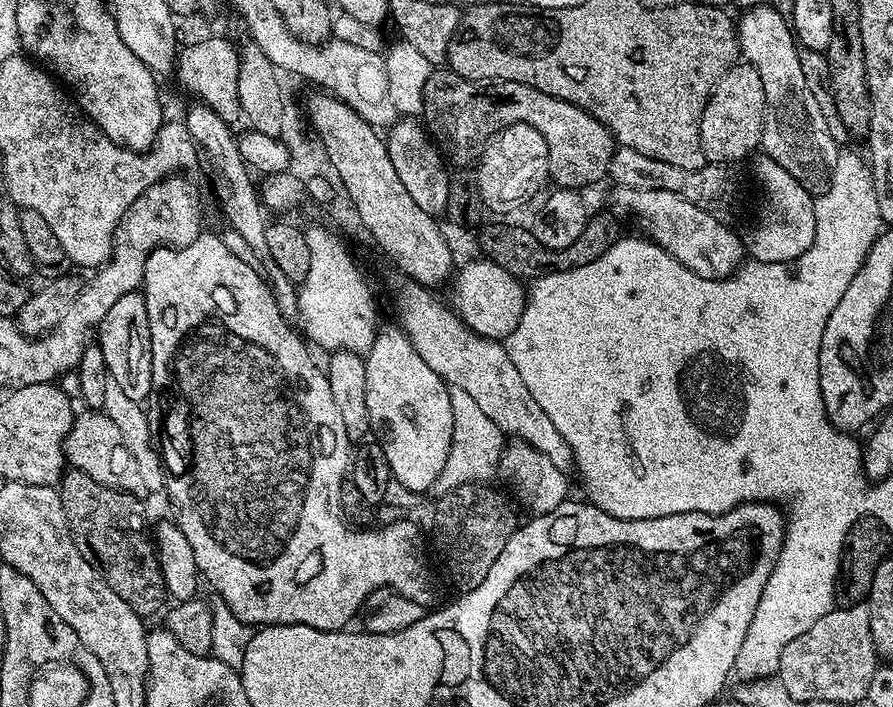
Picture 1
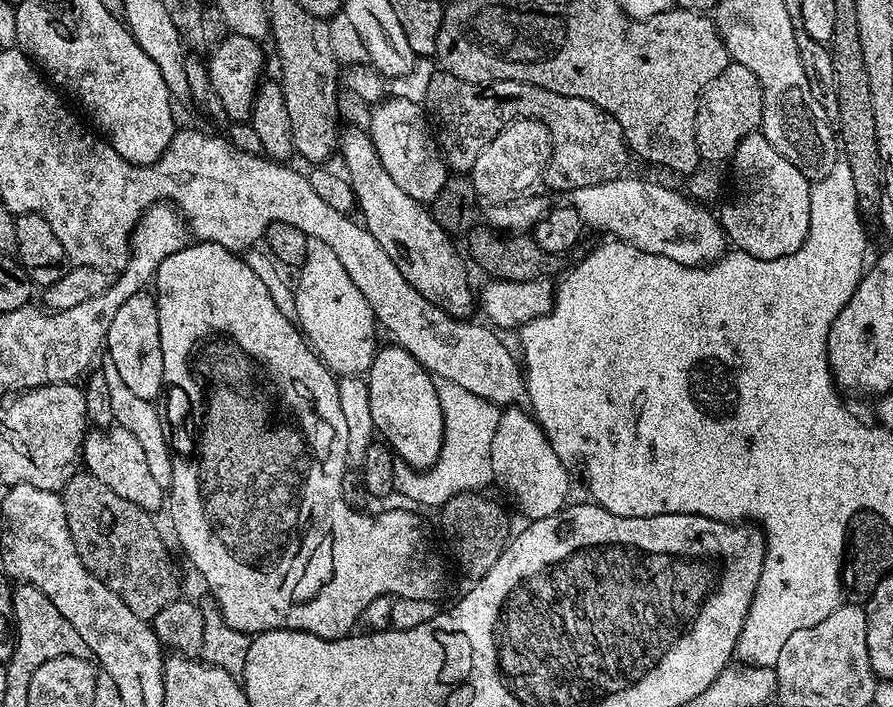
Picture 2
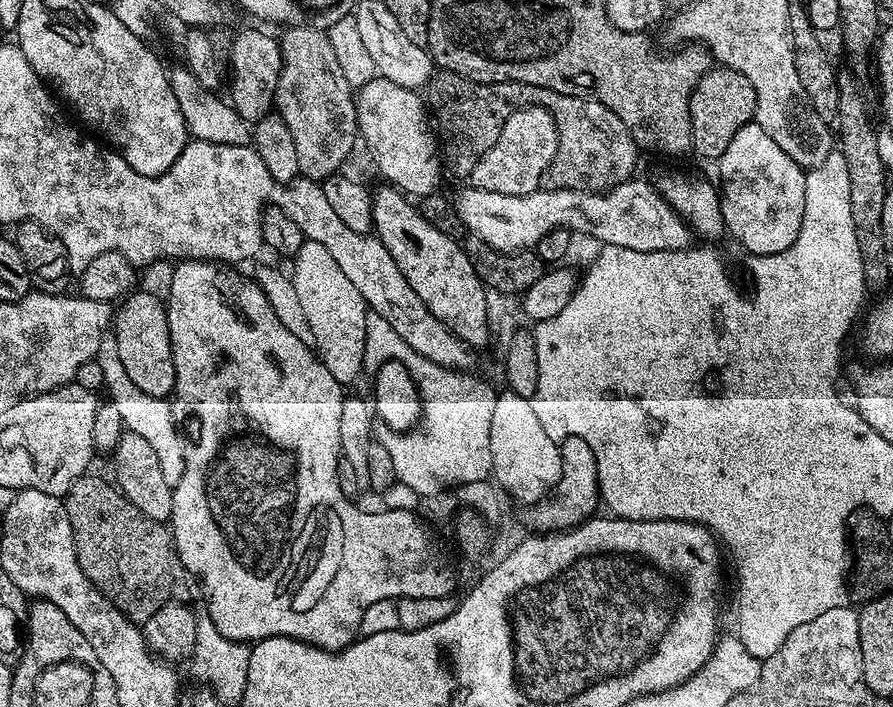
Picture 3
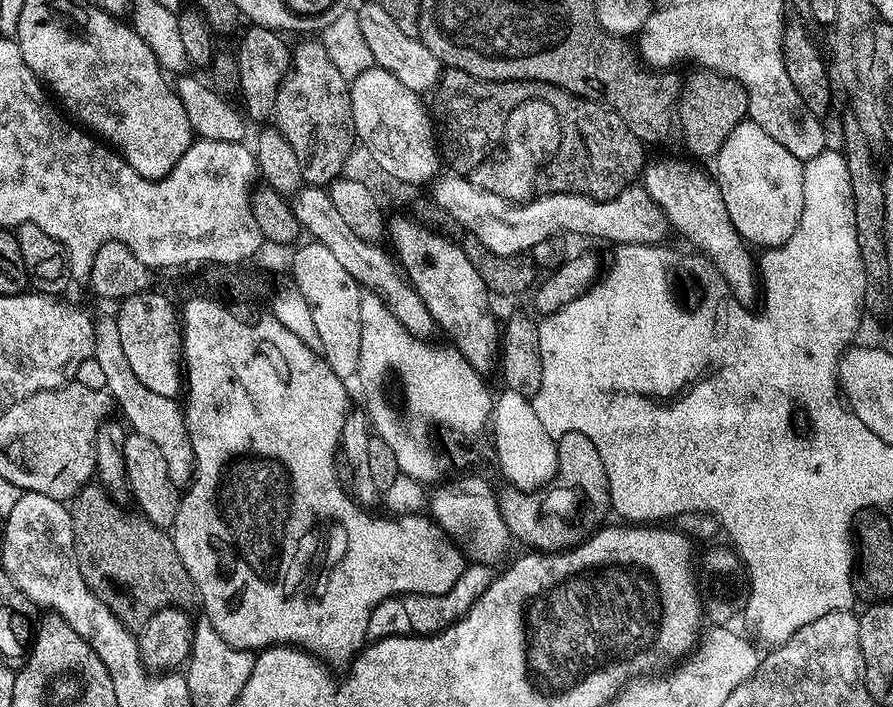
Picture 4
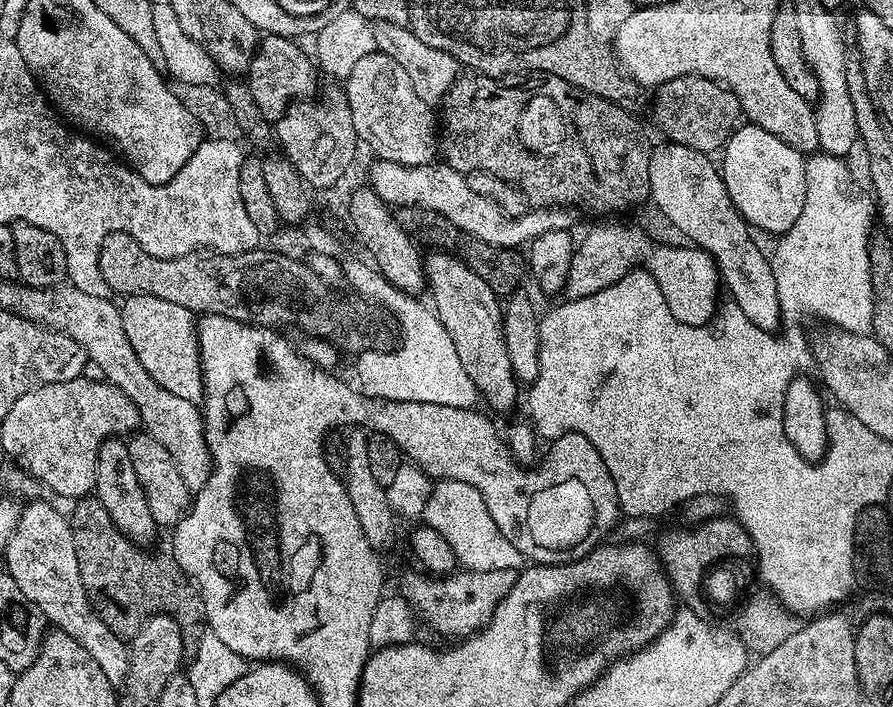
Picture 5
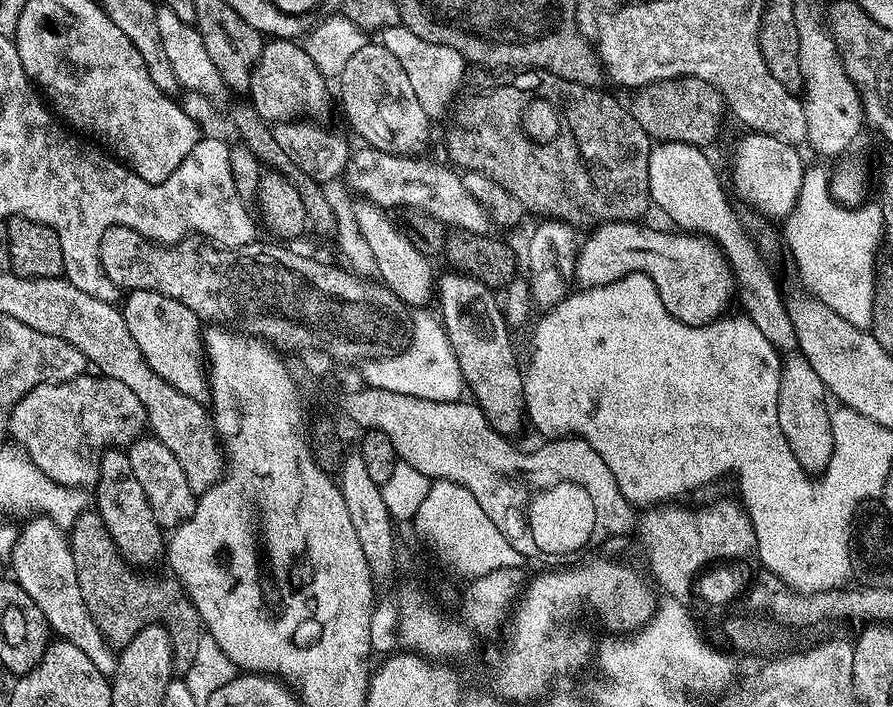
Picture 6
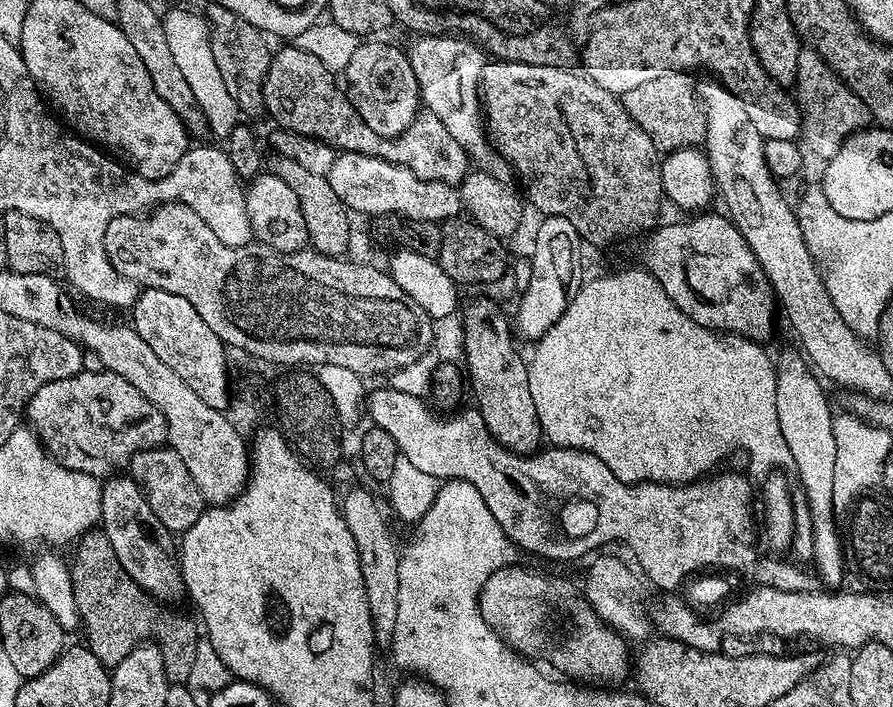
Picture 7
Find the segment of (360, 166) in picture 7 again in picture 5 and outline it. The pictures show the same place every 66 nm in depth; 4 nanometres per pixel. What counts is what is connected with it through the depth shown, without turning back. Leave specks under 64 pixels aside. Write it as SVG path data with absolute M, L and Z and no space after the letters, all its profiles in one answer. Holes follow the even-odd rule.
M373 159L372 169L368 172L367 183L377 192L380 199L384 200L389 206L411 206L414 208L425 208L434 210L448 219L453 229L459 230L464 236L477 236L482 242L493 244L495 248L519 249L529 242L537 240L542 234L553 232L554 230L568 230L573 226L571 211L562 208L532 208L526 214L521 216L507 216L502 209L488 198L482 198L482 194L474 194L470 190L470 182L467 175L458 170L454 170L449 164L443 162L433 162L430 164L419 164L418 166L409 166L409 164L399 164L389 160Z

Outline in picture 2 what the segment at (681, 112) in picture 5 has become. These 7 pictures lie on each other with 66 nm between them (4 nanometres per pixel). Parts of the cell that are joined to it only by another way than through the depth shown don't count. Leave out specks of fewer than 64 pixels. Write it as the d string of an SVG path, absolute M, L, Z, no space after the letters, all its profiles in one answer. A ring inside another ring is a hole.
M728 63L726 70L714 78L700 95L696 119L696 141L701 157L708 160L731 161L742 138L760 128L762 118L762 86L750 70L741 64Z

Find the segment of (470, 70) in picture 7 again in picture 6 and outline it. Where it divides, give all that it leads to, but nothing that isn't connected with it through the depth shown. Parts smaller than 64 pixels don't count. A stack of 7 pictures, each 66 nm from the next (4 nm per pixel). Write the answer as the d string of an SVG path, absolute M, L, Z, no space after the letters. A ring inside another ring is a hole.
M401 23L384 29L379 33L378 40L386 50L390 50L390 54L394 54L394 58L398 58L402 70L406 70L406 78L410 78L410 87L418 97L418 106L426 110L429 118L442 115L448 108L448 99L459 90L464 80L466 61L462 53L438 42L426 42L426 38L418 38L418 34Z

